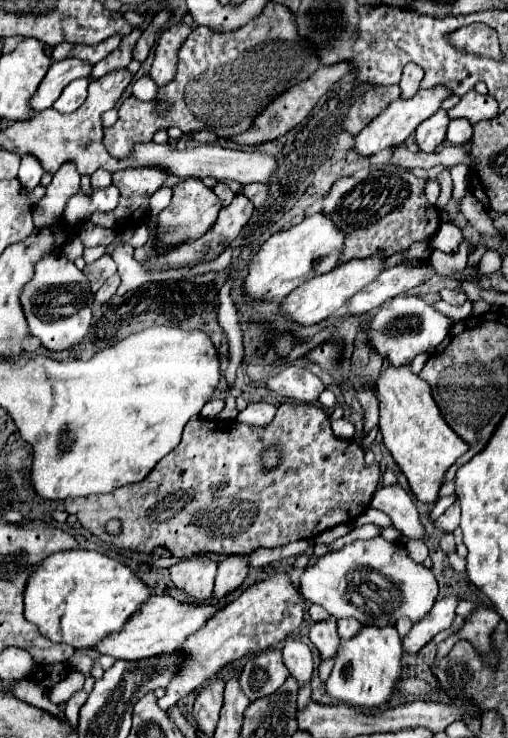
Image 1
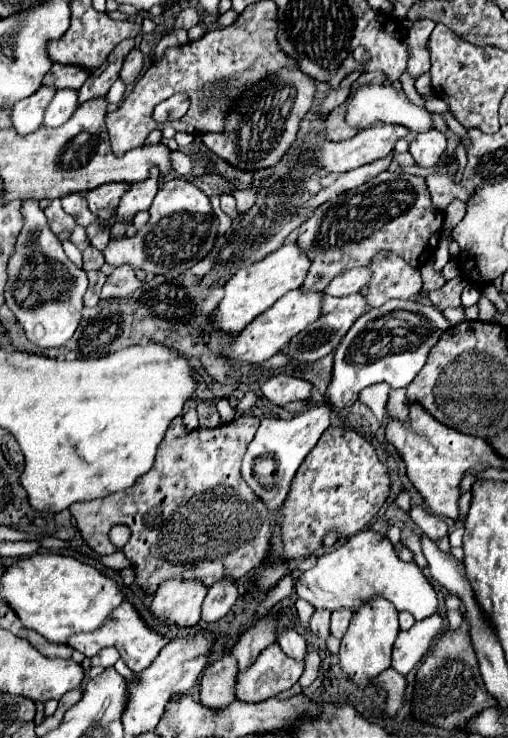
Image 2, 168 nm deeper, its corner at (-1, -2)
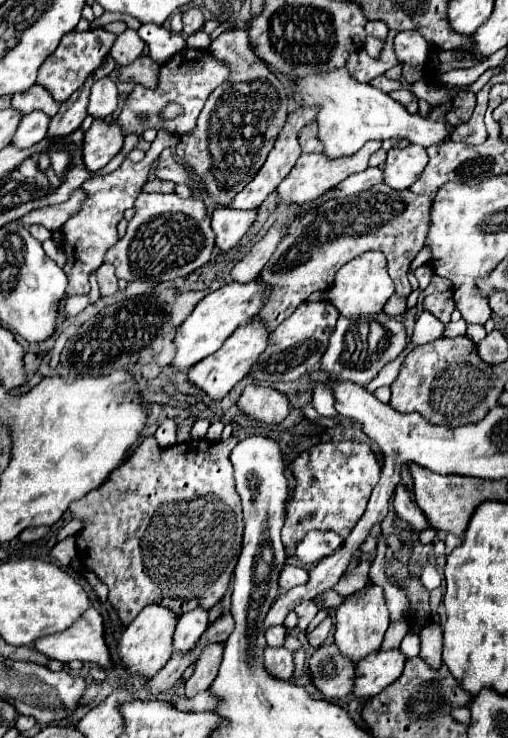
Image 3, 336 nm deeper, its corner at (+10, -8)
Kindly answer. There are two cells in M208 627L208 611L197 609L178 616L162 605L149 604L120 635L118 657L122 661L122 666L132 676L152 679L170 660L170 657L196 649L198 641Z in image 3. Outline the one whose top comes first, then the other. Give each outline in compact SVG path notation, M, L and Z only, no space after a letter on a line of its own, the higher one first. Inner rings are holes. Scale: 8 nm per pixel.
M149 604L140 611L140 615L128 627L125 627L118 639L118 657L122 661L122 666L132 676L152 679L170 657L173 657L172 639L178 618L177 614L173 614L162 605Z
M197 609L180 615L173 635L173 655L189 653L209 627L208 611Z

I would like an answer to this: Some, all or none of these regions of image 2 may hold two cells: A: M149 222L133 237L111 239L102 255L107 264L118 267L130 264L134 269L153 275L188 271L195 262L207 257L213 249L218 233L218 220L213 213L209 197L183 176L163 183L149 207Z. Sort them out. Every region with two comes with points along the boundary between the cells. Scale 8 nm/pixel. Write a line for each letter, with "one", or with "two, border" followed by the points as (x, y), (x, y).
A: one

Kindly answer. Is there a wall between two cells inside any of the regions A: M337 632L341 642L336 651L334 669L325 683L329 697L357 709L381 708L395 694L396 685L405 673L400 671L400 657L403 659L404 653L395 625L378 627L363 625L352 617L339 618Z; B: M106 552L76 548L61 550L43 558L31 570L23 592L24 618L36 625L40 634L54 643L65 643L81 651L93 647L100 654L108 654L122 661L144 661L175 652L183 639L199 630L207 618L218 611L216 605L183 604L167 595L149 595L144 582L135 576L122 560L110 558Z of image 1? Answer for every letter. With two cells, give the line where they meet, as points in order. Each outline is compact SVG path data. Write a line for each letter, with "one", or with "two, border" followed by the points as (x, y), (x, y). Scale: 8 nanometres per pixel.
A: two, border (363, 625), (351, 637), (341, 639)
B: two, border (149, 595), (119, 629), (108, 633), (93, 647)

